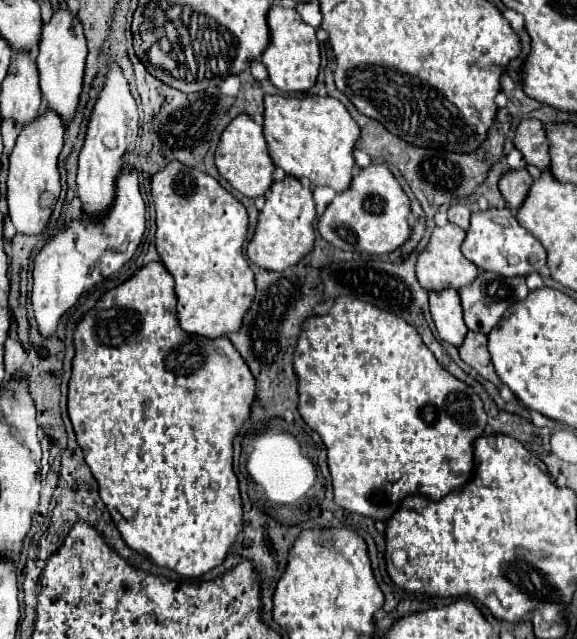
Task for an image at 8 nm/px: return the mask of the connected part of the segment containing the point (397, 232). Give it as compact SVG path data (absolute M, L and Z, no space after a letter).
M371 163L369 167L361 167L359 173L353 177L349 189L337 193L335 199L327 205L325 213L317 221L317 231L327 243L343 251L365 251L371 255L383 255L399 249L409 239L409 213L409 197L405 195L393 173L381 163Z

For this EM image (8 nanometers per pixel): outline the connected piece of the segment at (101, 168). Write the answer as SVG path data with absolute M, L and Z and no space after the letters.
M109 63L105 83L91 111L83 149L79 153L77 185L79 185L79 197L85 215L99 217L111 207L115 197L115 179L123 171L129 159L129 147L135 147L137 133L139 133L139 113L137 113L135 99L129 91L127 79L123 77L119 65Z

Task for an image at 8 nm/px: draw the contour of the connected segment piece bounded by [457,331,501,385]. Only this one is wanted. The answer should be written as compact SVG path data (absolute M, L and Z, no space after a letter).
M469 331L465 335L465 341L461 343L459 349L459 355L461 359L471 365L483 379L491 381L493 385L499 385L501 381L497 379L497 373L491 365L491 357L489 357L489 351L487 351L487 337L483 333L473 333Z

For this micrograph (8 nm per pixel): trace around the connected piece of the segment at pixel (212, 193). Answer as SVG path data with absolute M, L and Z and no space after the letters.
M171 161L159 173L151 175L151 195L157 213L155 247L161 263L175 279L179 325L187 333L203 337L221 337L239 331L241 317L249 309L255 293L253 271L243 257L243 243L247 237L247 209L211 175Z

